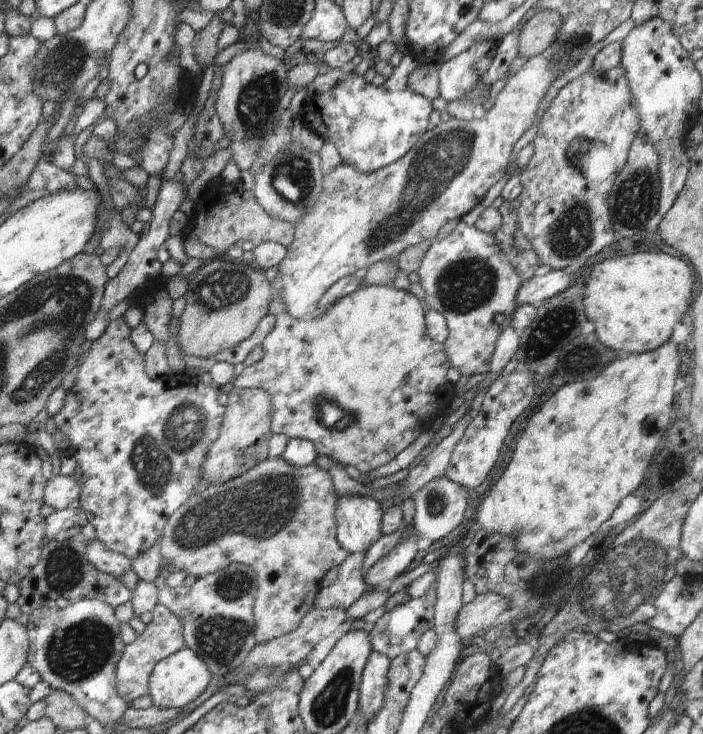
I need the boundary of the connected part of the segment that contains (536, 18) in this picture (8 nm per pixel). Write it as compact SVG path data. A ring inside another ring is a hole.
M542 9L528 19L519 36L519 56L529 59L546 52L562 23L561 14L550 9Z

